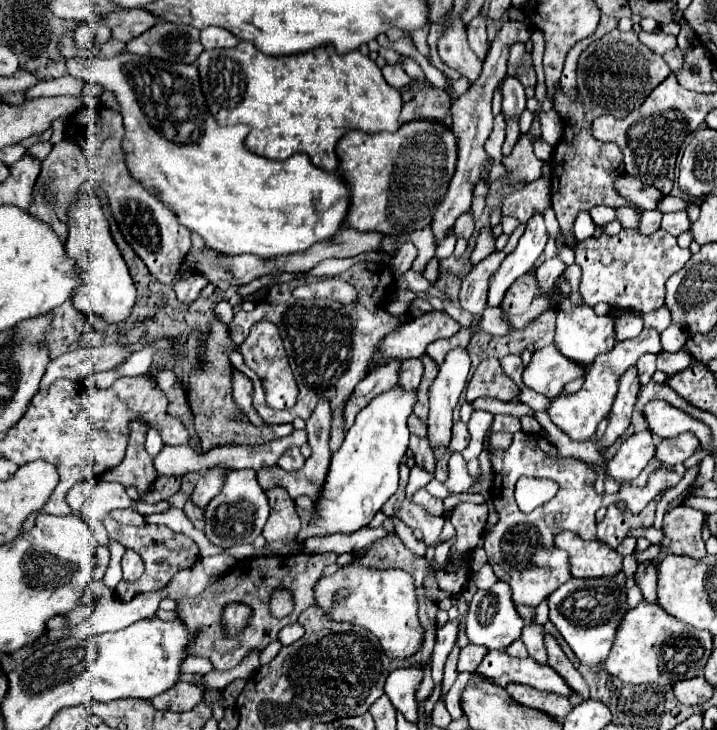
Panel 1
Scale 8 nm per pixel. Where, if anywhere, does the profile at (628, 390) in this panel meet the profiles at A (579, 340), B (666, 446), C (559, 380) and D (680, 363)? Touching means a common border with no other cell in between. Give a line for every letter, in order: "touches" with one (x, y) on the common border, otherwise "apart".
A: apart
B: apart
C: apart
D: apart

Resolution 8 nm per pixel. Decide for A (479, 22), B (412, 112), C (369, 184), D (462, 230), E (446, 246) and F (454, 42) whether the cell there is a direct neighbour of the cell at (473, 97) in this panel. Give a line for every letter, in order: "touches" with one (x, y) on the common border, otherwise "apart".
A: touches (487, 51)
B: touches (451, 114)
C: touches (451, 176)
D: touches (458, 217)
E: touches (444, 235)
F: touches (479, 72)

